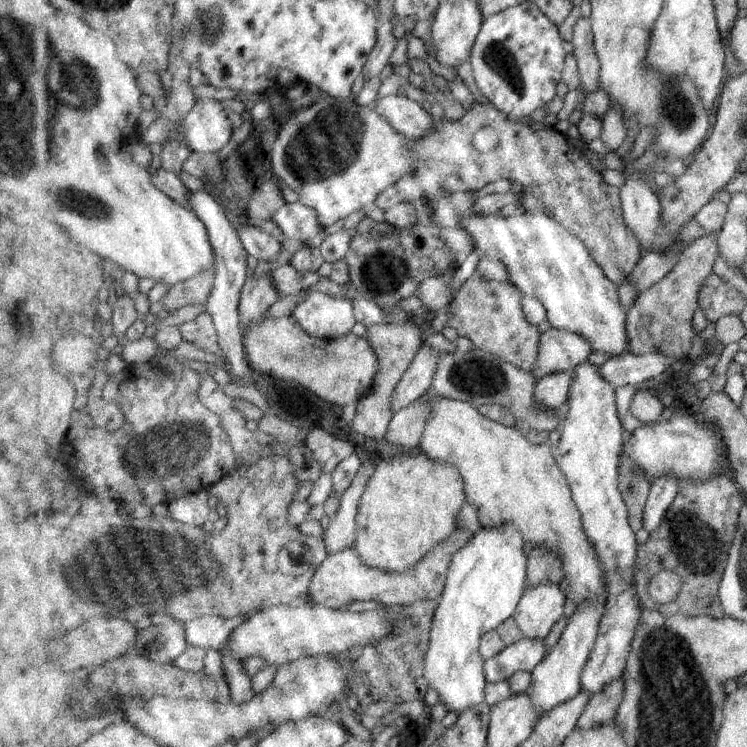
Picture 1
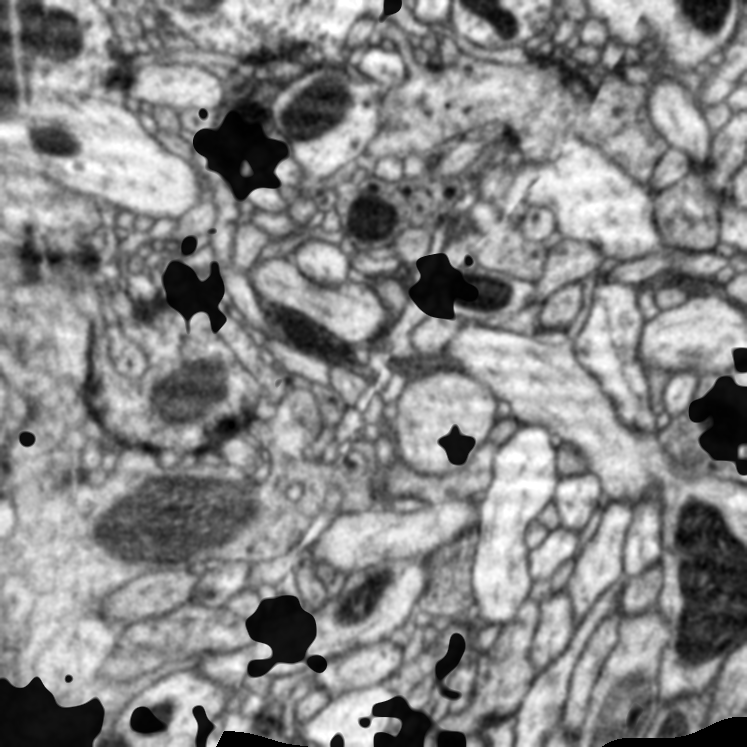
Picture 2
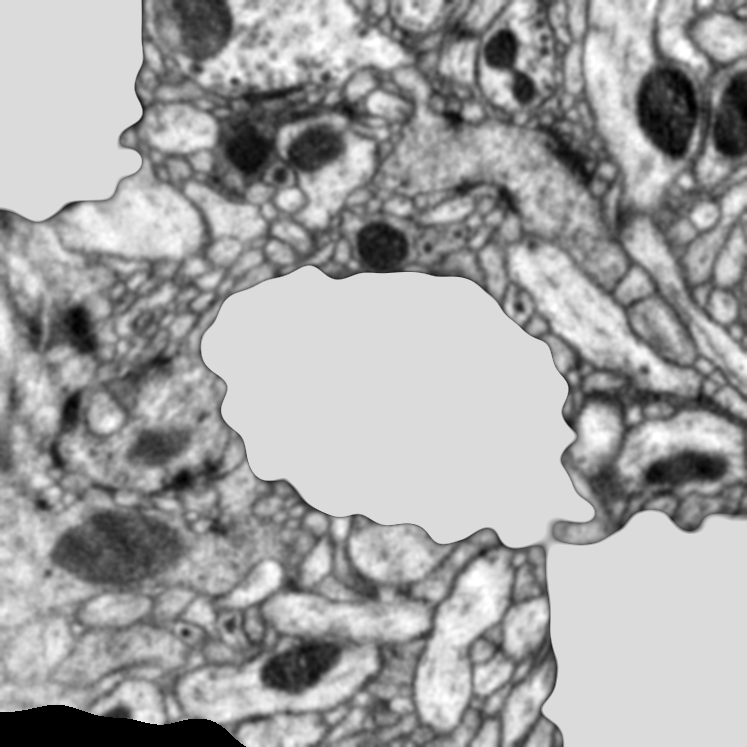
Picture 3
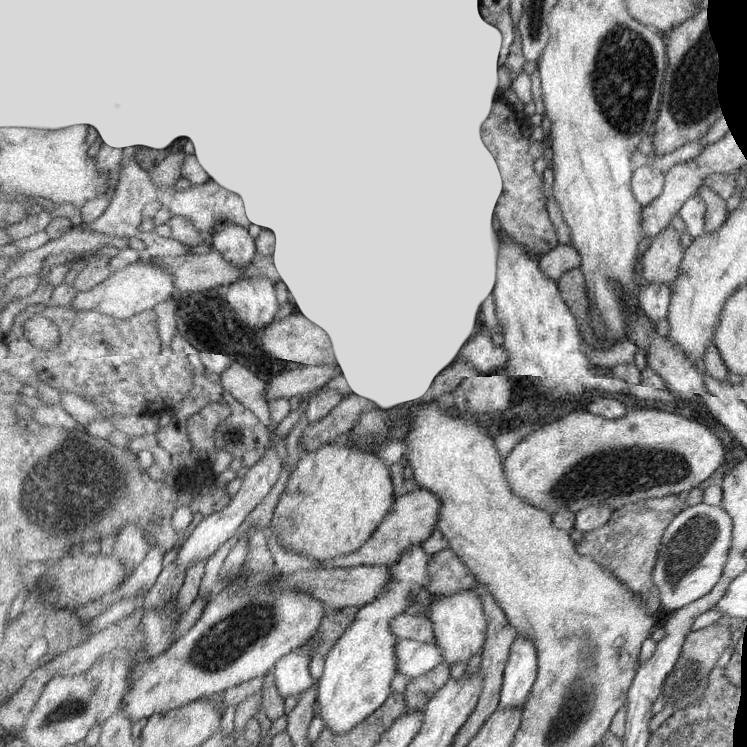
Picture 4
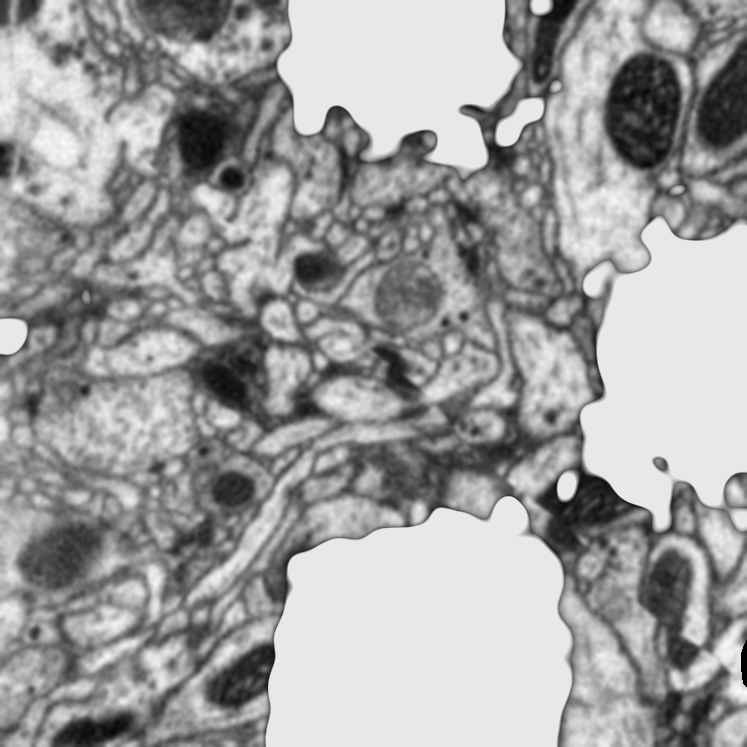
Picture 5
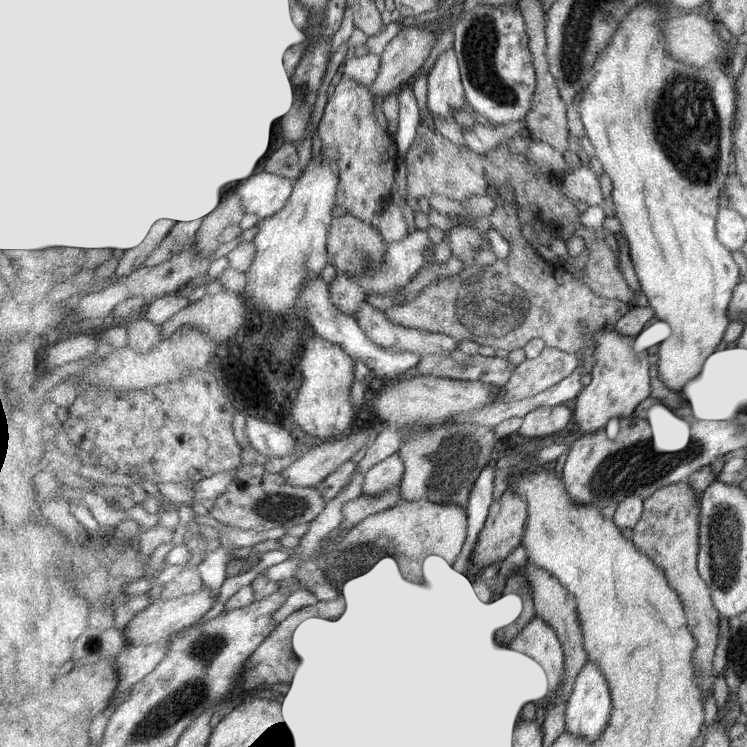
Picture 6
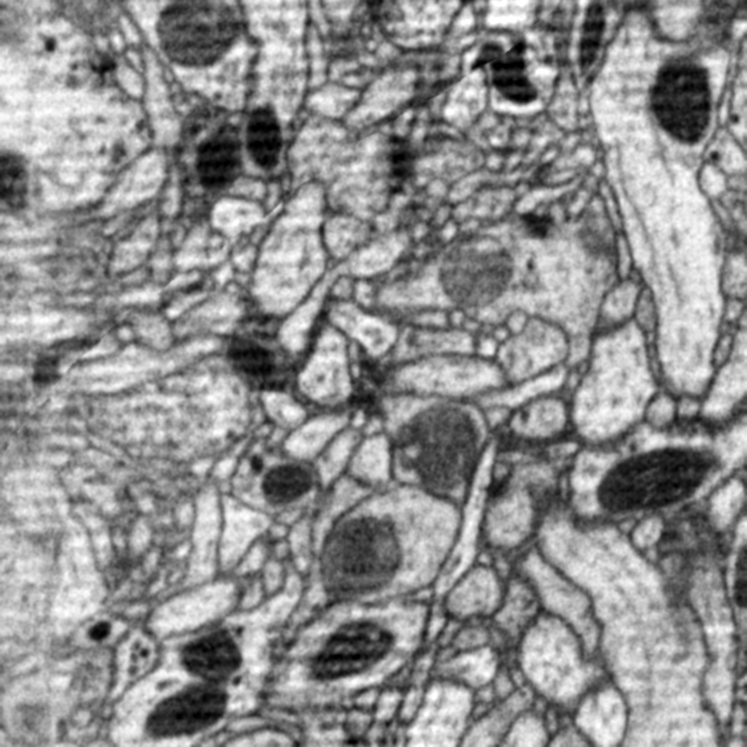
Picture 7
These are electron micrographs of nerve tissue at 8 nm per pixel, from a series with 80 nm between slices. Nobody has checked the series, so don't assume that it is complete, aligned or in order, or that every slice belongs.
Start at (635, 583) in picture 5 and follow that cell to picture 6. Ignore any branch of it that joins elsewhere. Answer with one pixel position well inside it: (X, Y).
(669, 528)

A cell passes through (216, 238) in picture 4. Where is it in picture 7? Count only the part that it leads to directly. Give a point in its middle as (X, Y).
(377, 336)

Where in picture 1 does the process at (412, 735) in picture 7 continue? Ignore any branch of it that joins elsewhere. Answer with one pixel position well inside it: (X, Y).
(488, 578)

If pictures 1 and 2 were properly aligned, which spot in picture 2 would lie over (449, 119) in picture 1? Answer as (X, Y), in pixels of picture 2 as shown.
(433, 67)

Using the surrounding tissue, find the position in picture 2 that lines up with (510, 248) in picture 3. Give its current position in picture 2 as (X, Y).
(510, 191)

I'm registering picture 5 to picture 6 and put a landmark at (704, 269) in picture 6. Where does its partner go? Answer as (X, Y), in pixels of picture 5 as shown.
(636, 253)

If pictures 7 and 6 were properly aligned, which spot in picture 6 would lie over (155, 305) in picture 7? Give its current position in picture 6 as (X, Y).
(140, 308)

